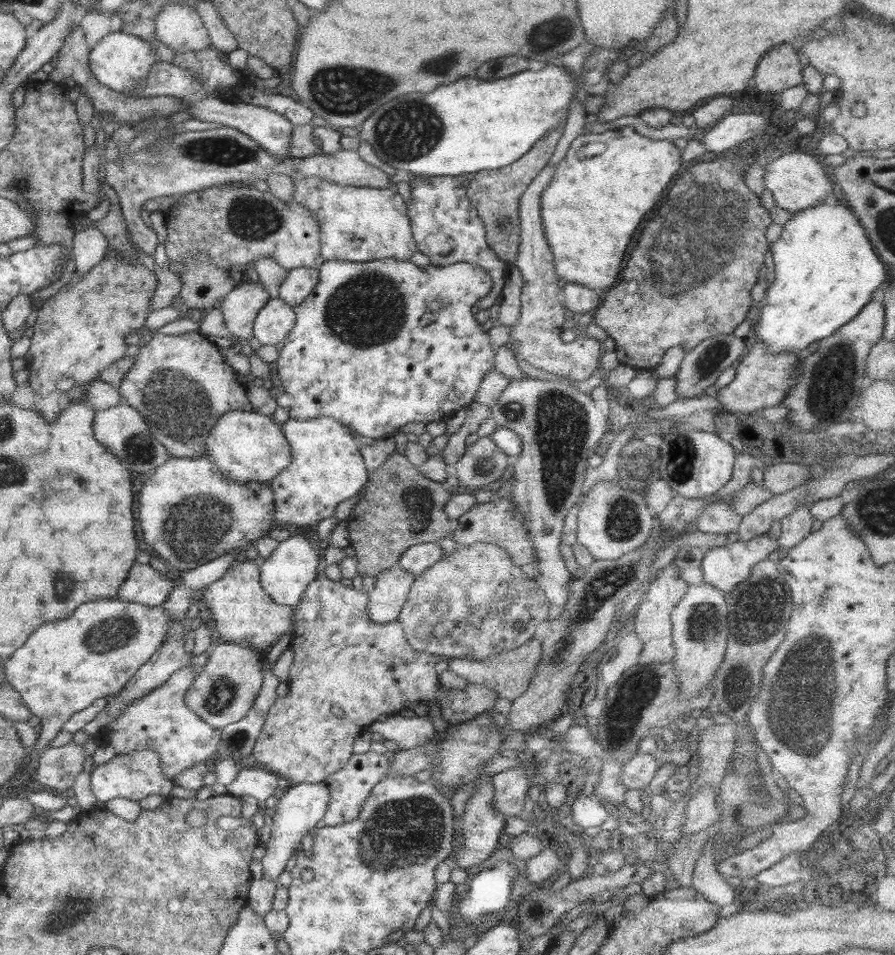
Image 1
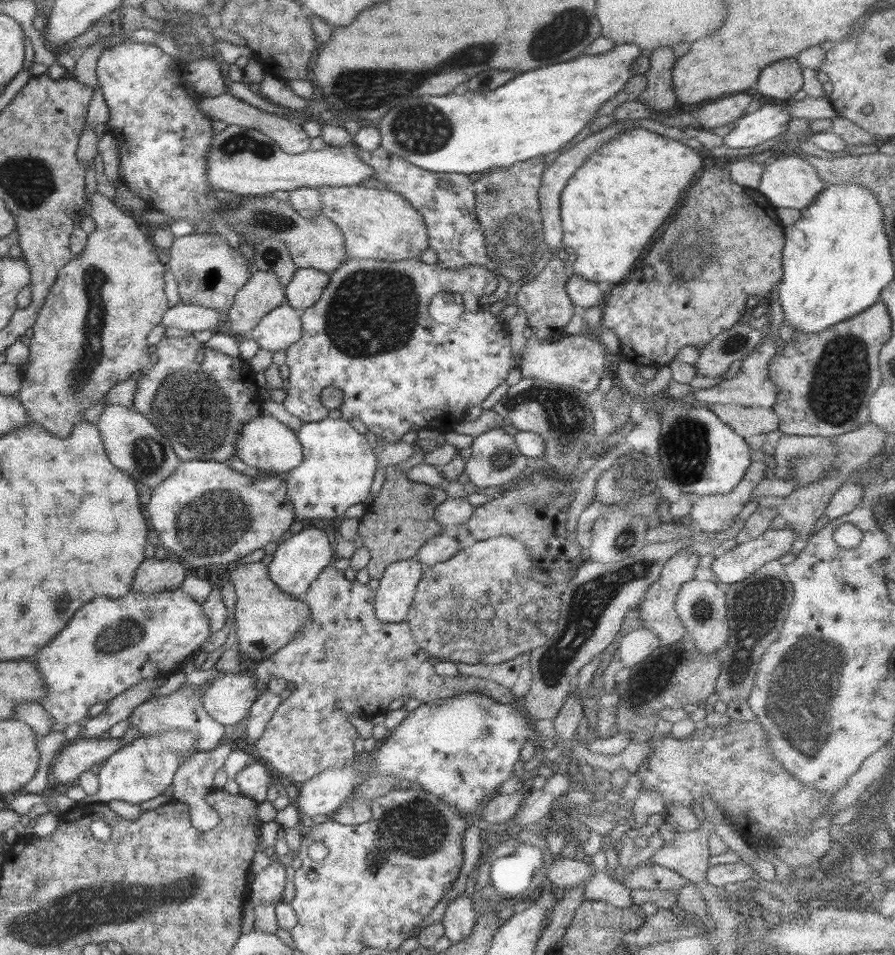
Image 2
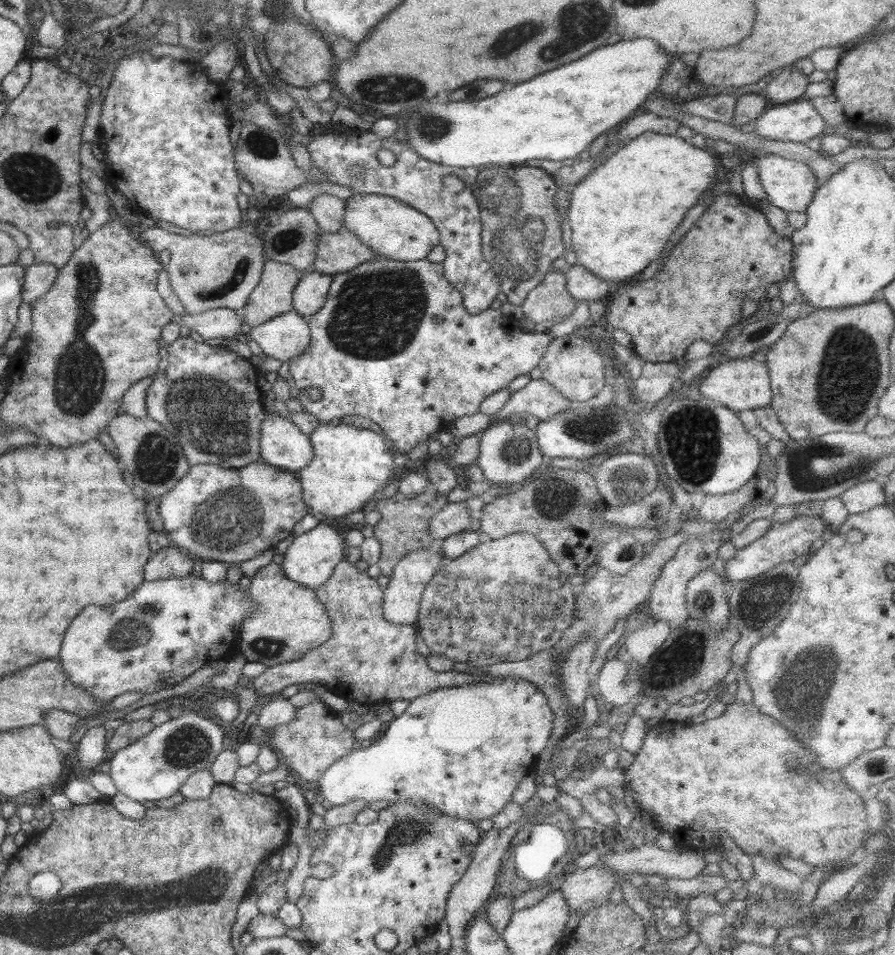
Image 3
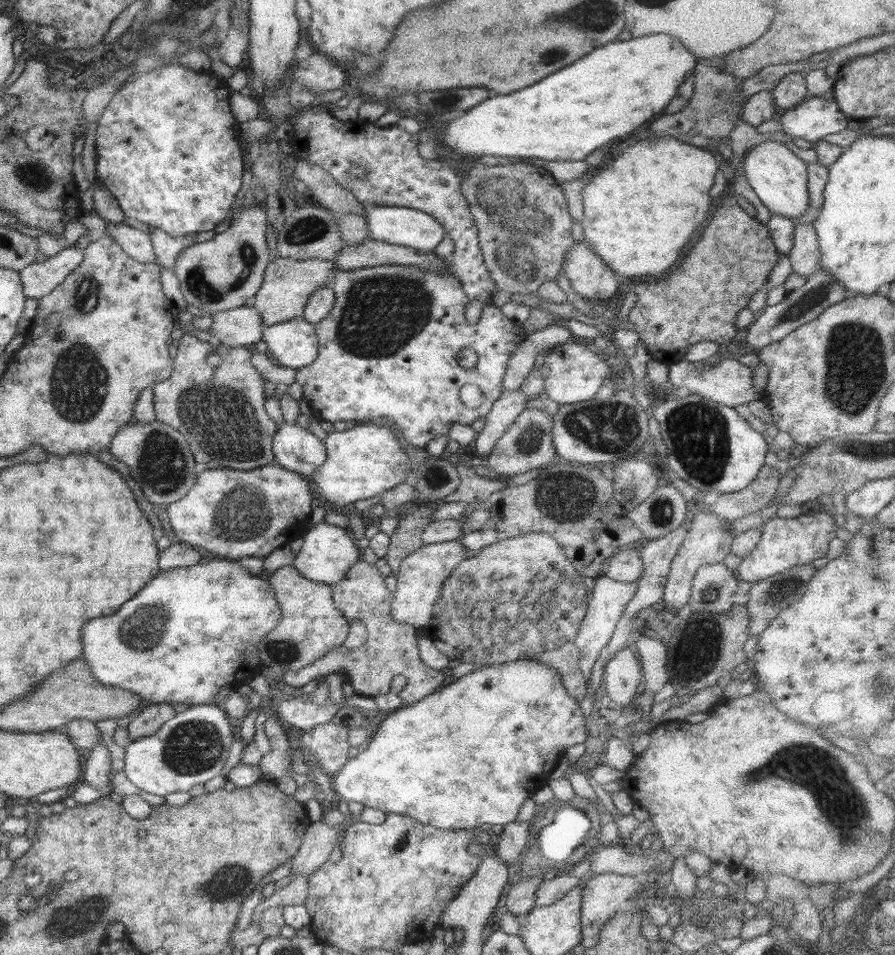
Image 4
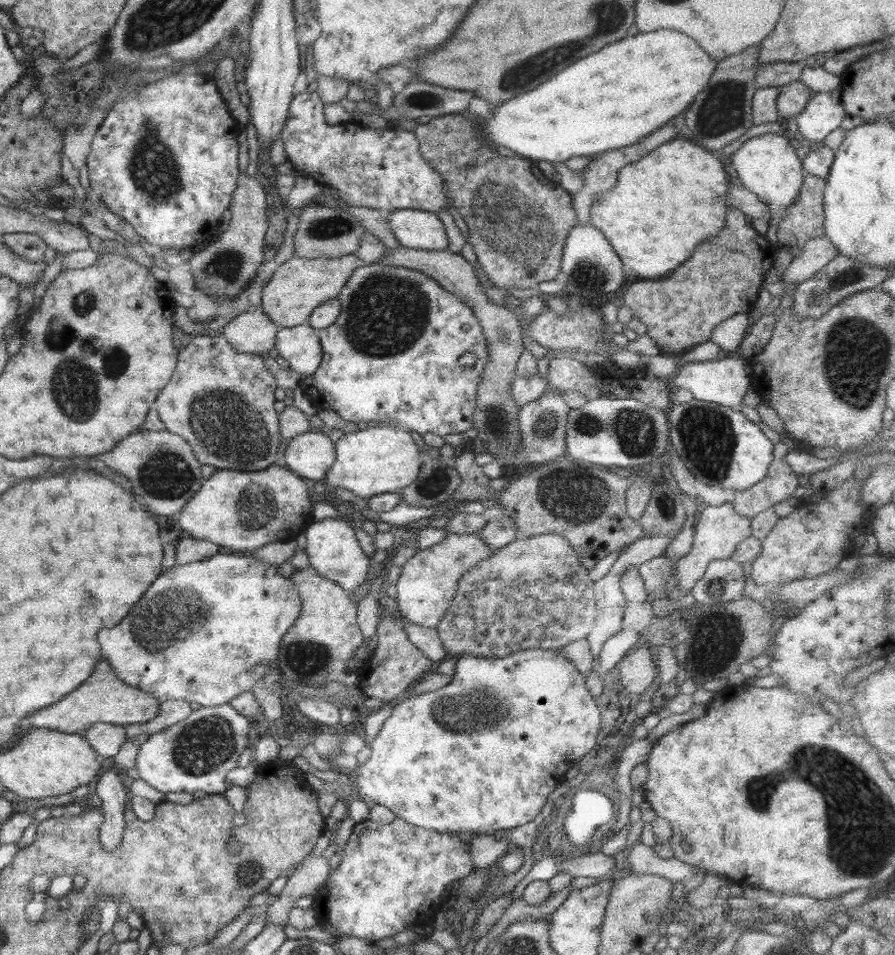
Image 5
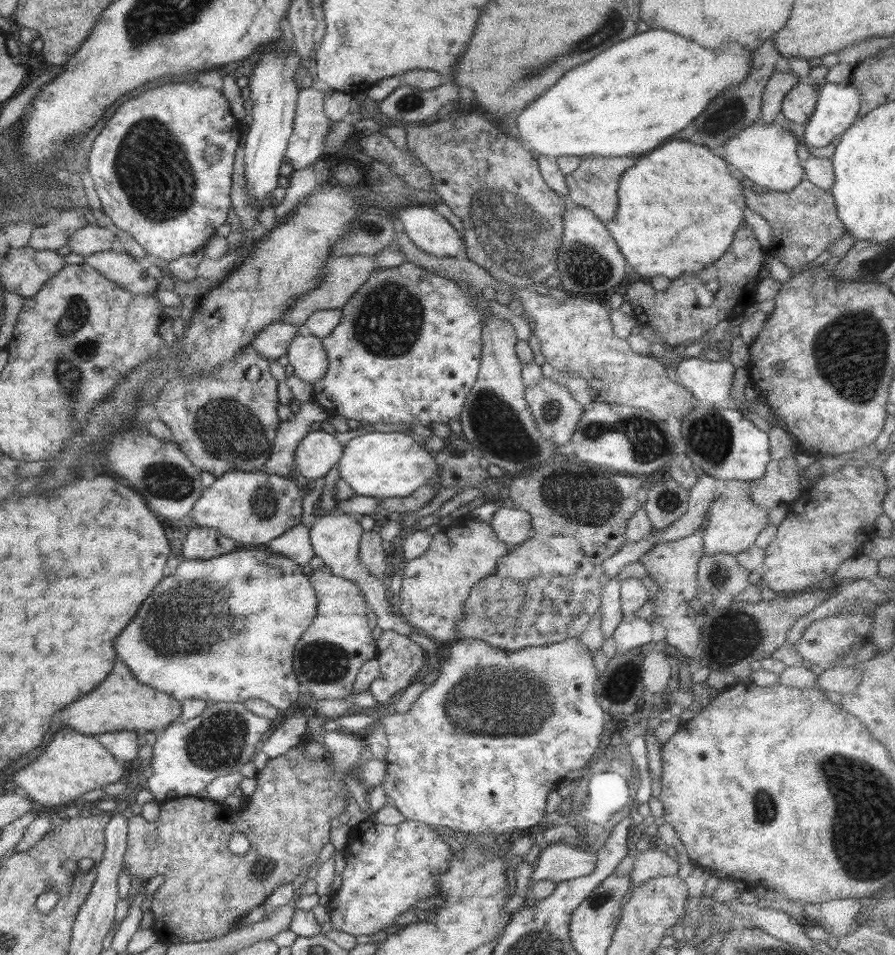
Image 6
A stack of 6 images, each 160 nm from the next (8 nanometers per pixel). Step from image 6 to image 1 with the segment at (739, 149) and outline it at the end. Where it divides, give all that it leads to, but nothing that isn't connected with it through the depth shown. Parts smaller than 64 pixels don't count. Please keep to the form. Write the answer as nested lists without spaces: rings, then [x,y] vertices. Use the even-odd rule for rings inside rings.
[[[794,151],[786,153],[767,166],[764,175],[766,190],[771,192],[778,207],[790,211],[792,214],[808,207],[818,206],[824,200],[832,198],[832,177],[827,166],[821,165],[819,160],[809,154]]]

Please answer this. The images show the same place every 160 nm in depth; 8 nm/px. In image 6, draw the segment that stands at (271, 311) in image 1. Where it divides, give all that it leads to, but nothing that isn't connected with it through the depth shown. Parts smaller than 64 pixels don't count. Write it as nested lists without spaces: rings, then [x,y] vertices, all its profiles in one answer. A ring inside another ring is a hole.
[[[301,329],[299,334],[294,337],[287,348],[287,358],[290,365],[294,368],[294,375],[310,385],[318,383],[324,378],[324,373],[328,371],[328,357],[324,350],[322,341],[317,336],[309,334],[305,329]]]

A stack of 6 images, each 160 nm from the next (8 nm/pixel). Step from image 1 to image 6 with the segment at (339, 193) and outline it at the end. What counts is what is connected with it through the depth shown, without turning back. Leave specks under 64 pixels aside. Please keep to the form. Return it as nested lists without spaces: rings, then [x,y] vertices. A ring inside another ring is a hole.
[[[431,204],[407,205],[395,215],[410,240],[424,252],[437,257],[456,257],[462,252],[461,235]]]

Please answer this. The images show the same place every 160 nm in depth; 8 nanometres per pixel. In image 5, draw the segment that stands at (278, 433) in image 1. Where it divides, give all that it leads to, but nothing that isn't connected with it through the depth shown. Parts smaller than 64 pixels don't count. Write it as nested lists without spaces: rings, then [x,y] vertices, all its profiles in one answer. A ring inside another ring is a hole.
[[[320,430],[296,435],[285,444],[284,457],[290,470],[310,483],[325,478],[336,460],[334,444]]]

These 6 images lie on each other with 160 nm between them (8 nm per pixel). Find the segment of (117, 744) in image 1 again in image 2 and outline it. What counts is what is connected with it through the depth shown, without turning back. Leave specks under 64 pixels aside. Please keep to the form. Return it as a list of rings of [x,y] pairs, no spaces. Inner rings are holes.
[[[184,683],[170,695],[154,697],[139,704],[130,716],[129,728],[138,728],[140,736],[178,729],[192,731],[197,736],[197,752],[206,752],[216,748],[218,741],[225,737],[224,725],[214,720],[203,707],[203,687]]]

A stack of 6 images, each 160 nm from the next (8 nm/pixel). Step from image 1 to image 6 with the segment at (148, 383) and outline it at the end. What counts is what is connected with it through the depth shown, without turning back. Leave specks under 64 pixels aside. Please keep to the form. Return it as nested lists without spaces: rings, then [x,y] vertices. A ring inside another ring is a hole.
[[[245,346],[232,361],[216,365],[206,375],[190,377],[186,369],[177,369],[172,380],[164,386],[157,400],[152,404],[162,422],[174,436],[174,442],[188,457],[192,464],[201,471],[210,472],[220,478],[228,471],[260,471],[261,466],[270,458],[274,447],[274,440],[281,420],[277,414],[277,407],[281,403],[277,396],[278,382],[271,376],[269,365],[271,360],[262,356],[257,350]],[[250,366],[258,366],[262,376],[258,382],[250,382],[246,372]]]

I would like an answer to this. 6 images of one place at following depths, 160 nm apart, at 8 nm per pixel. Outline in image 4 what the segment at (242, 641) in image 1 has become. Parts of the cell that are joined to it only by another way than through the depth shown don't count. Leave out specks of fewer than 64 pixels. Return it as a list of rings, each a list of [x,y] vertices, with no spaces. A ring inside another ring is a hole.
[[[292,564],[272,571],[268,582],[283,610],[283,618],[256,647],[263,666],[283,671],[300,670],[343,645],[349,633],[349,622],[333,601],[331,585],[306,578]]]

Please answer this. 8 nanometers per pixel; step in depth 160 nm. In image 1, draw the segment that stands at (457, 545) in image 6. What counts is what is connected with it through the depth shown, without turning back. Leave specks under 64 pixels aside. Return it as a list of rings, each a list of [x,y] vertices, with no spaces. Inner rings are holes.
[[[396,564],[377,574],[374,589],[367,594],[369,617],[377,623],[396,621],[408,598],[415,577]]]

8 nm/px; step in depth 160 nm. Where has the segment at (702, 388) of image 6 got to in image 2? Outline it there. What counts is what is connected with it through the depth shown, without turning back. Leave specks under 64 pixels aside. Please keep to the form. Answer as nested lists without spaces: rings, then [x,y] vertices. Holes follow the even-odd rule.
[[[766,337],[763,341],[743,359],[740,371],[734,378],[724,380],[715,387],[708,388],[699,394],[699,402],[710,404],[735,403],[745,408],[760,406],[761,408],[773,408],[778,396],[778,387],[770,381],[768,364],[775,357],[779,347],[774,344],[772,337]]]

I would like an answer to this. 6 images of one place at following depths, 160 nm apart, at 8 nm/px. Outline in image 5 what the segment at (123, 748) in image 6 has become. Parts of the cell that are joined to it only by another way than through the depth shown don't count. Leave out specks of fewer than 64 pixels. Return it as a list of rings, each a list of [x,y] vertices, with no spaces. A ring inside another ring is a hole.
[[[96,722],[87,728],[83,737],[107,762],[112,761],[118,754],[120,746],[128,740],[123,726],[101,722]]]

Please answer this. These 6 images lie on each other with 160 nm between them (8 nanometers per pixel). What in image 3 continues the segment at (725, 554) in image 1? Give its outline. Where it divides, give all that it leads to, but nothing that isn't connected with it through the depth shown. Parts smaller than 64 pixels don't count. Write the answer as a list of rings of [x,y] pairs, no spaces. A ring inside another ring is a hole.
[[[798,516],[784,524],[773,522],[771,527],[758,540],[752,541],[748,546],[737,550],[733,558],[725,561],[726,579],[732,582],[745,581],[756,578],[768,572],[777,564],[793,561],[802,554],[810,554],[822,541],[825,525],[819,516]]]

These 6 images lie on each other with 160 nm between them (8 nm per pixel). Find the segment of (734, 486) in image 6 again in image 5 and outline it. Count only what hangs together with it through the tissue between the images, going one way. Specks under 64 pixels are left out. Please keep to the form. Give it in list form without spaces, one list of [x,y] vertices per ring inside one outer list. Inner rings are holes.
[[[730,502],[721,506],[702,506],[698,513],[692,548],[684,558],[674,563],[674,578],[672,578],[670,593],[676,598],[682,598],[690,593],[696,581],[705,575],[710,561],[730,559],[738,544],[752,534],[750,519],[736,514]]]

